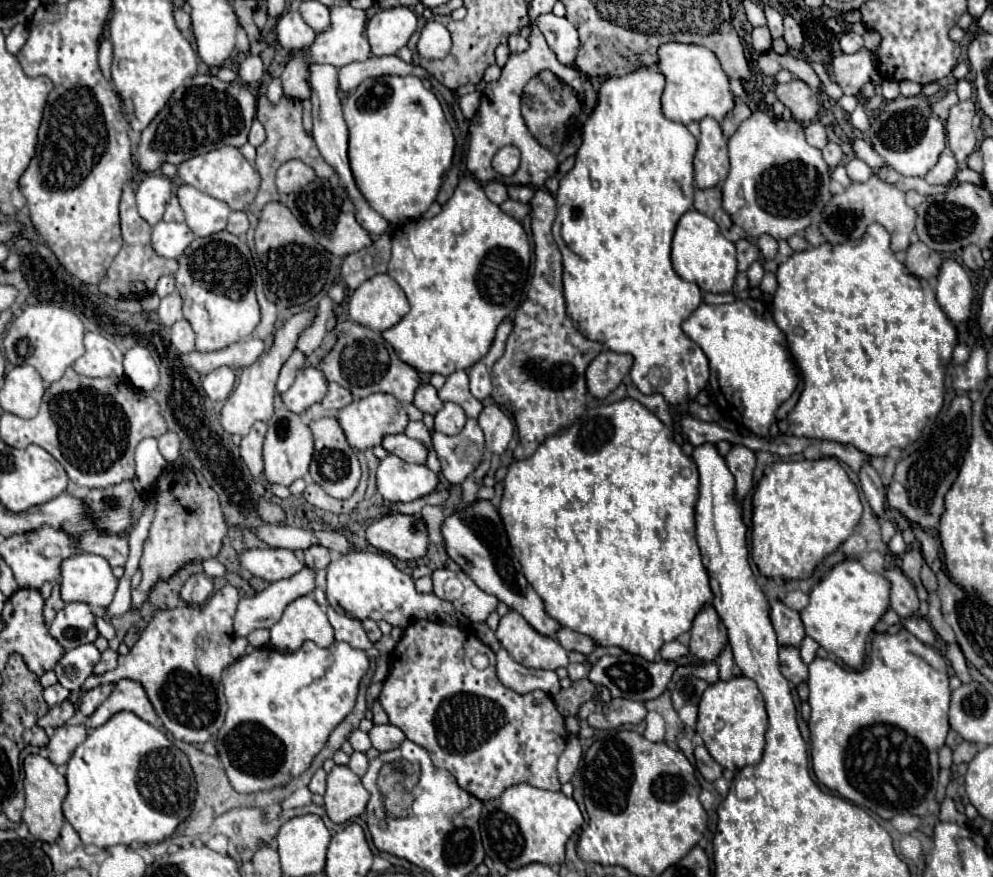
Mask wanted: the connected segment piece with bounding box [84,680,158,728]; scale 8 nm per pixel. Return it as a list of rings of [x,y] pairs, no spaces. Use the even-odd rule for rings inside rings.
[[[120,680],[114,686],[110,698],[106,698],[98,706],[94,716],[86,718],[84,724],[86,724],[86,728],[98,728],[104,722],[108,722],[116,712],[122,712],[122,710],[134,712],[136,716],[140,716],[142,720],[146,720],[154,726],[158,724],[158,714],[146,696],[146,690],[142,688],[142,684],[138,684],[134,680]]]

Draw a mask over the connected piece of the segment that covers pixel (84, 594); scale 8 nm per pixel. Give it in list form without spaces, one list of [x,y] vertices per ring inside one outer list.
[[[80,552],[62,562],[62,600],[84,602],[96,608],[108,608],[118,580],[112,574],[110,564],[92,552]]]

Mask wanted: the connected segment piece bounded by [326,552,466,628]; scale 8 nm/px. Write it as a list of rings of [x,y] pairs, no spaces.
[[[350,552],[328,564],[326,576],[328,604],[342,614],[342,610],[356,620],[386,620],[392,626],[406,628],[414,620],[434,620],[452,626],[462,626],[466,618],[448,602],[436,594],[418,594],[414,580],[400,572],[392,560],[382,552]]]

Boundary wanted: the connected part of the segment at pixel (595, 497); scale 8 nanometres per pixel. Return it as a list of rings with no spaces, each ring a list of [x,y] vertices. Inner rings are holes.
[[[624,398],[624,400],[608,404],[608,406],[590,408],[576,424],[566,428],[562,434],[546,438],[530,458],[512,462],[508,468],[508,474],[504,478],[504,496],[502,496],[502,504],[500,504],[500,516],[502,516],[502,522],[506,524],[506,534],[508,534],[510,546],[514,548],[514,554],[518,556],[518,560],[522,564],[522,572],[524,572],[526,580],[540,594],[540,598],[544,600],[546,612],[556,622],[560,622],[562,626],[566,626],[574,632],[590,636],[596,646],[602,646],[602,648],[618,646],[628,654],[636,654],[636,656],[642,656],[652,662],[656,658],[660,646],[666,642],[672,642],[680,634],[688,632],[696,612],[704,604],[712,602],[712,598],[714,598],[712,588],[710,588],[710,578],[708,578],[708,572],[702,564],[702,556],[700,556],[700,550],[696,544],[696,534],[694,534],[696,500],[698,500],[698,468],[696,468],[696,464],[674,442],[672,430],[666,424],[662,424],[640,402],[636,402],[632,398]]]

